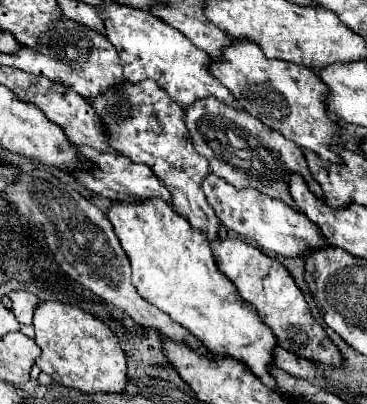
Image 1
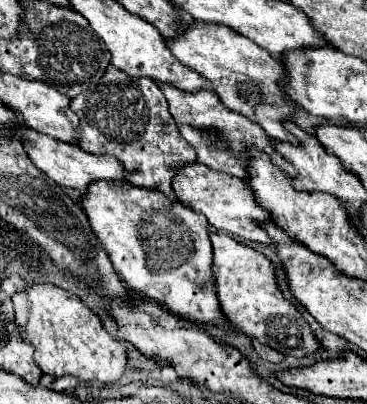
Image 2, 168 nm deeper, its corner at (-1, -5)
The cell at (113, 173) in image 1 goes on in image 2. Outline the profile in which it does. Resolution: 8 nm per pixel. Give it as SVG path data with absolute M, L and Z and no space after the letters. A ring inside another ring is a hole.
M10 123L10 133L16 135L26 151L26 155L30 157L30 161L42 171L46 173L52 181L56 181L58 185L62 187L72 187L72 189L78 189L80 193L84 193L88 189L88 185L92 181L116 181L116 179L122 179L124 181L124 169L122 169L122 163L116 161L114 157L110 155L90 155L82 149L78 149L78 145L74 143L64 143L64 141L56 141L48 135L42 135L26 125L14 125Z

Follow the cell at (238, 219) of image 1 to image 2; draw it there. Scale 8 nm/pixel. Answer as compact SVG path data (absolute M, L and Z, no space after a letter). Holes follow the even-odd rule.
M194 161L194 163L186 163L176 169L172 187L174 187L178 201L184 201L184 205L190 205L194 211L200 211L214 229L218 229L230 237L238 237L238 239L246 239L246 241L254 241L254 243L264 243L264 245L274 243L274 241L270 241L266 231L260 227L260 223L270 221L270 217L266 217L264 209L258 209L258 205L254 205L254 197L250 193L250 187L246 185L246 181L232 177L224 171L214 171L198 161Z

